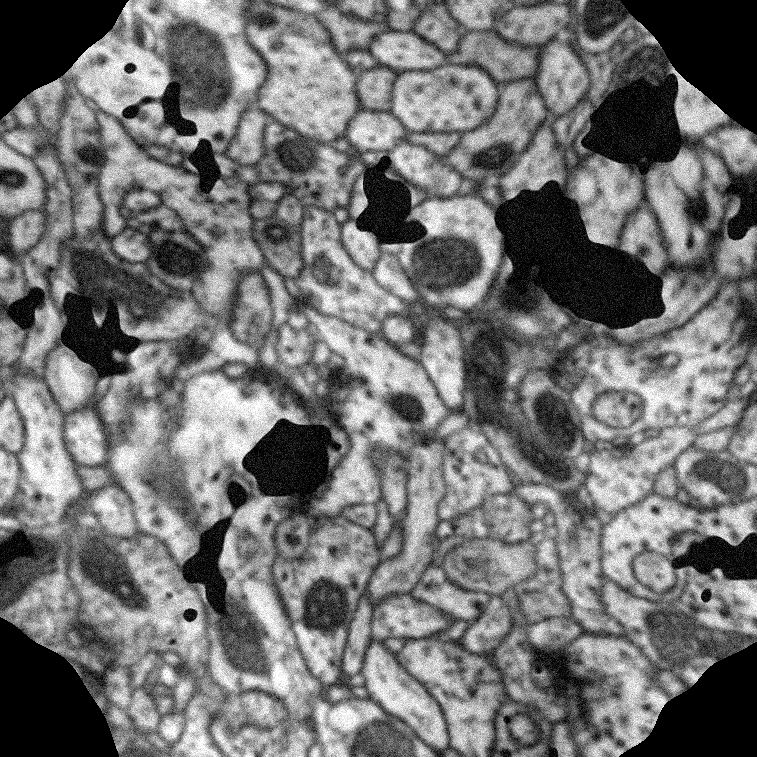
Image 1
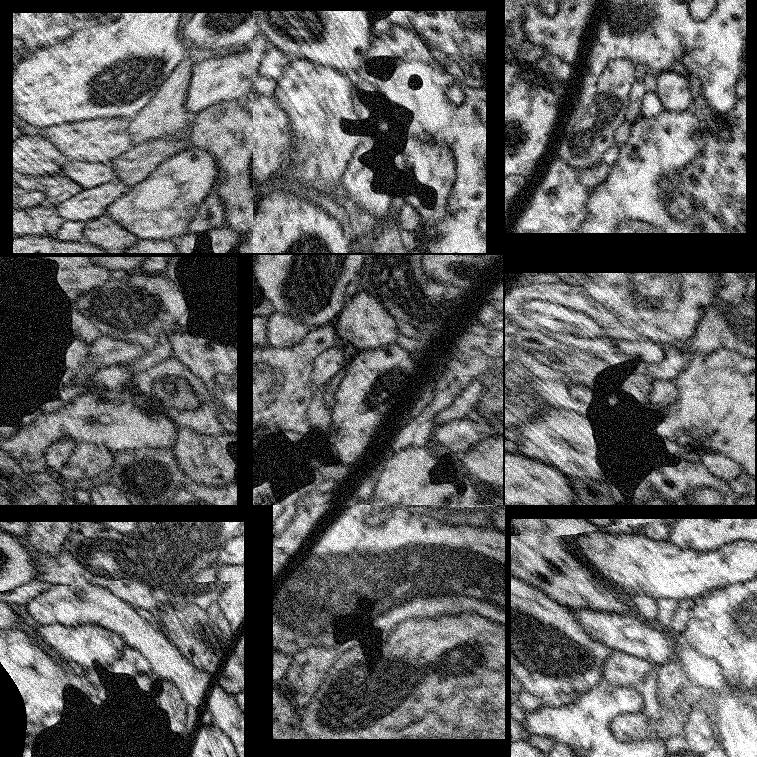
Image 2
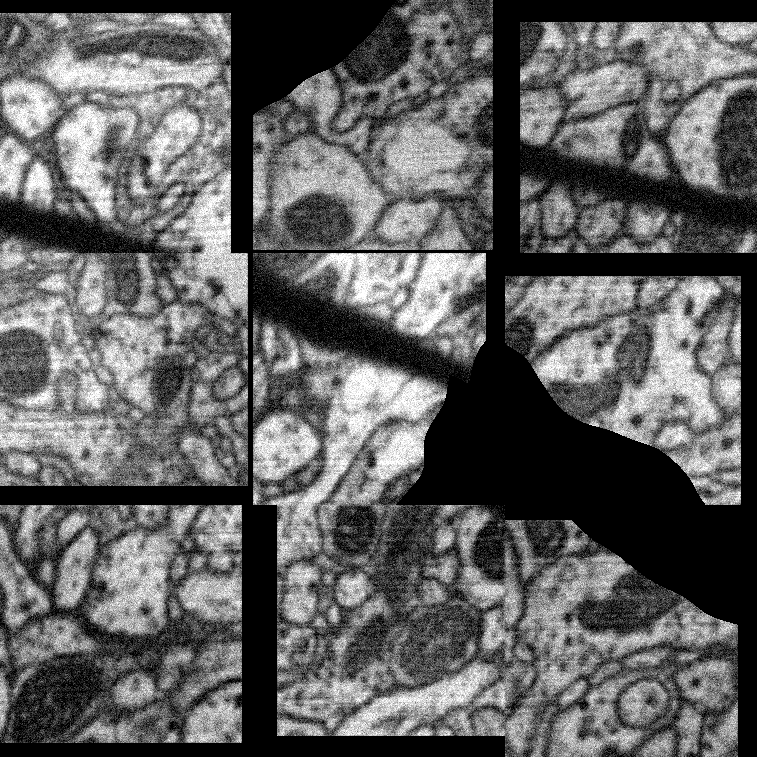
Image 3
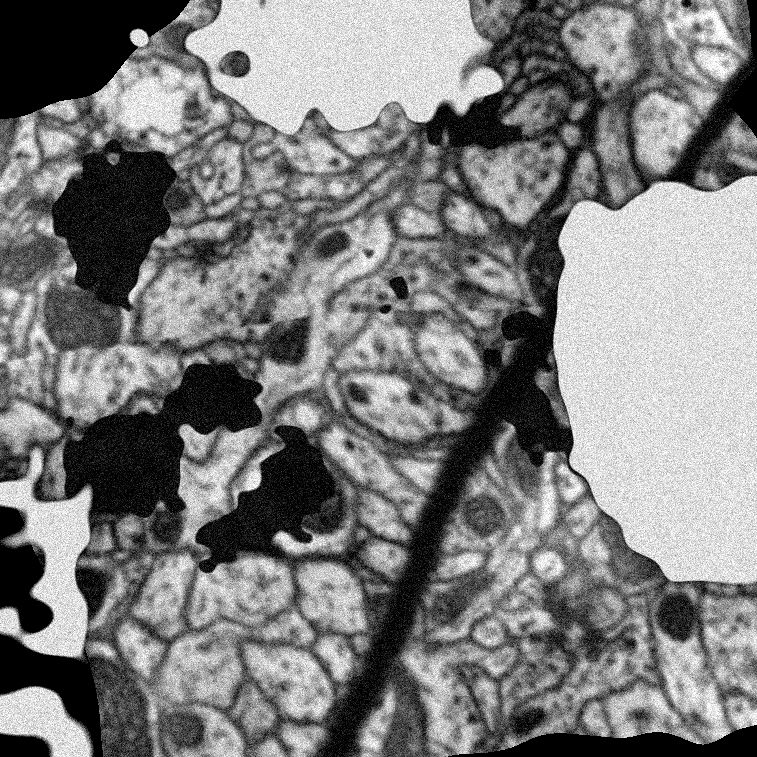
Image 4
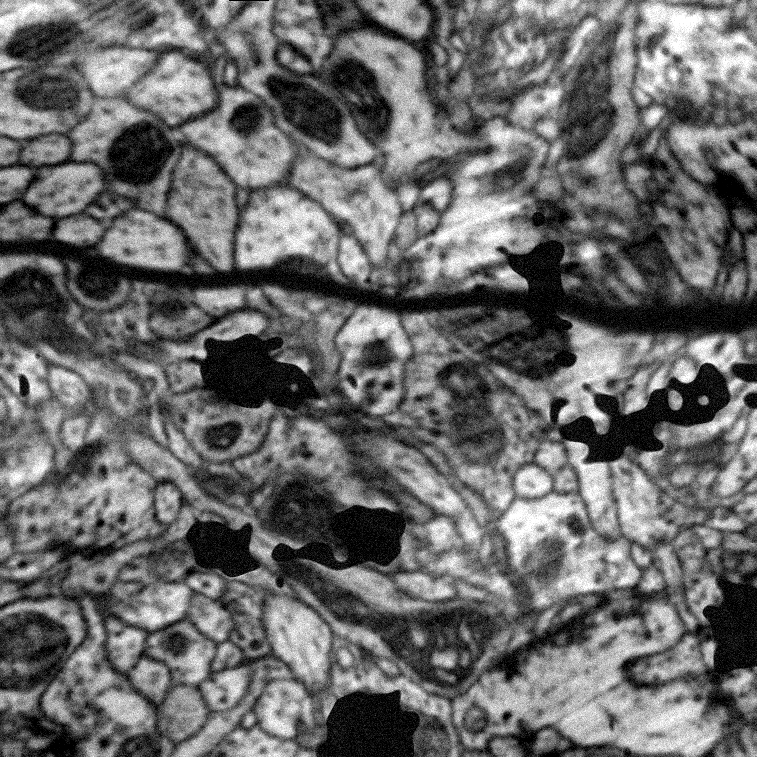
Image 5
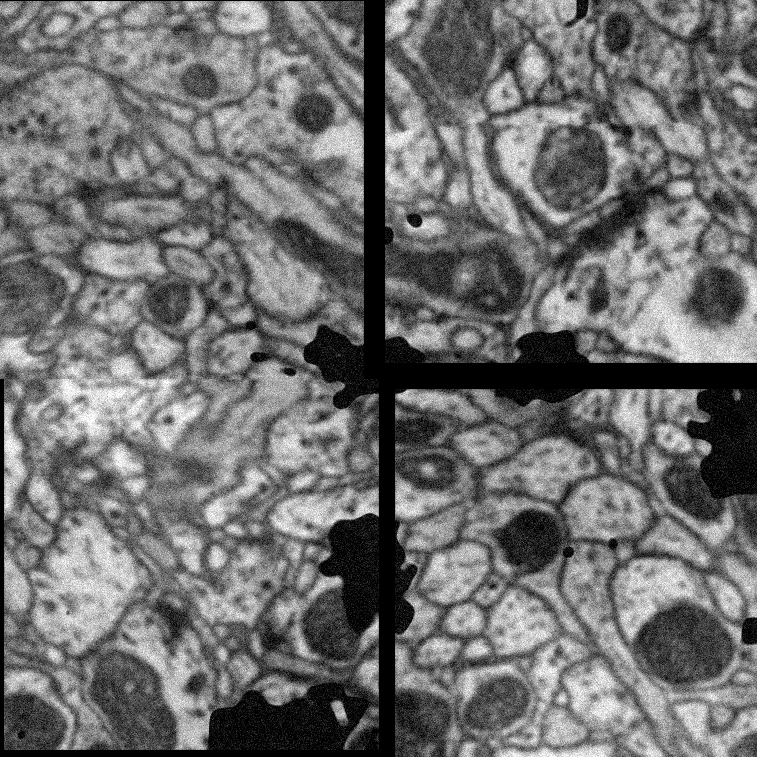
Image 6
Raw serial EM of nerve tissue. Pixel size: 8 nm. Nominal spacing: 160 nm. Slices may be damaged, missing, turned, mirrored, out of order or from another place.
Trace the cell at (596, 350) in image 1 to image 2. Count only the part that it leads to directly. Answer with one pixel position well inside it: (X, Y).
(515, 128)

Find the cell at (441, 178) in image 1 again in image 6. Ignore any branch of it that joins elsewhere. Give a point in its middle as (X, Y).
(465, 619)

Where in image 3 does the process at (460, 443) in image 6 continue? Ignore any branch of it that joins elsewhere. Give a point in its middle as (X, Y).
(538, 118)

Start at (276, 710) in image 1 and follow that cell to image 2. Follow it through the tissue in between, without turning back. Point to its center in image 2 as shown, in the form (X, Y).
(625, 670)

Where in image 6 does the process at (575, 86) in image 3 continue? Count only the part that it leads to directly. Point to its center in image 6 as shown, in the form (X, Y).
(548, 469)

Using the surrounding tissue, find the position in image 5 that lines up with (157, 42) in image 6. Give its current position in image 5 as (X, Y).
(197, 403)

